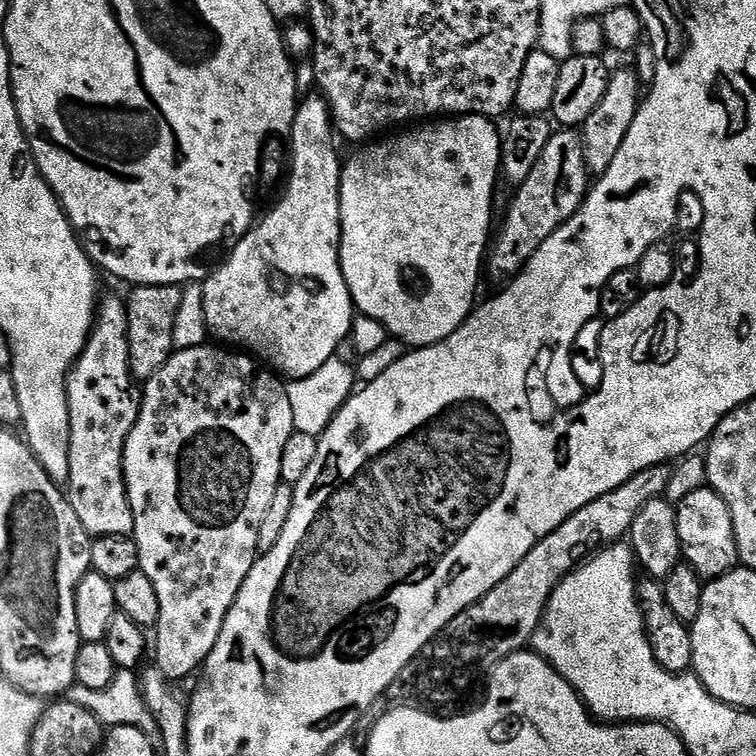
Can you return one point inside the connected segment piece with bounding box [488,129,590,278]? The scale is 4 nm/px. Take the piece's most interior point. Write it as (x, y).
(556, 187)

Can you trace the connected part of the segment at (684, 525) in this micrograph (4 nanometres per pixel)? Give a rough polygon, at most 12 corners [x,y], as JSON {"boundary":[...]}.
{"boundary":[[710,487],[676,504],[683,563],[705,581],[740,564],[730,506]]}

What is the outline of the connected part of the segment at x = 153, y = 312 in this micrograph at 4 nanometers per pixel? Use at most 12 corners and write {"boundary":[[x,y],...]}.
{"boundary":[[175,284],[126,296],[132,379],[147,382],[174,349]]}

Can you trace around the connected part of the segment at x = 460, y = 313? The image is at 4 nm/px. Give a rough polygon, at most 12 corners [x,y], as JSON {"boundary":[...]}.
{"boundary":[[424,122],[340,170],[355,311],[409,349],[477,307],[502,136]]}

